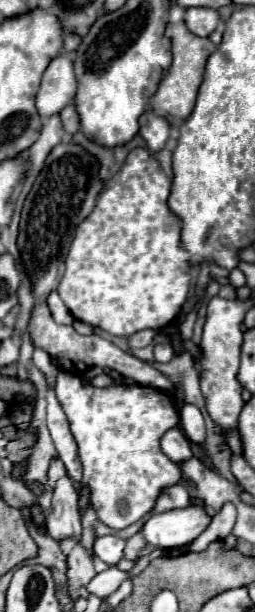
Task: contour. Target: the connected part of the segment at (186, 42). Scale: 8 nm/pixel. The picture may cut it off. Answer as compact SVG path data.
M183 23L169 25L165 31L165 37L169 41L173 63L163 71L161 83L151 97L151 111L159 113L159 117L167 117L171 125L177 125L177 123L183 123L191 115L191 109L195 107L195 97L197 97L197 89L203 77L203 69L209 55L215 51L215 45L209 39L201 39L189 33Z

